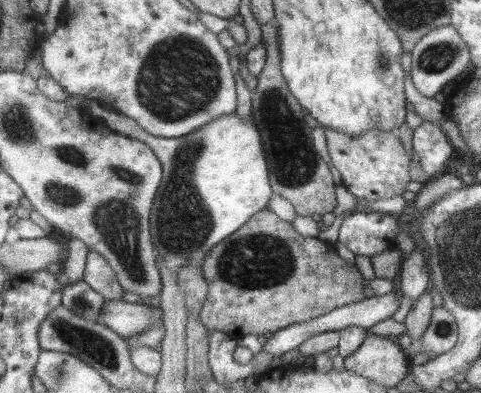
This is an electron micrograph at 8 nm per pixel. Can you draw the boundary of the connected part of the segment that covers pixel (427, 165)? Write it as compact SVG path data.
M423 121L422 125L414 130L413 150L418 154L429 180L437 172L444 172L445 164L454 148L448 142L444 130L432 121Z

